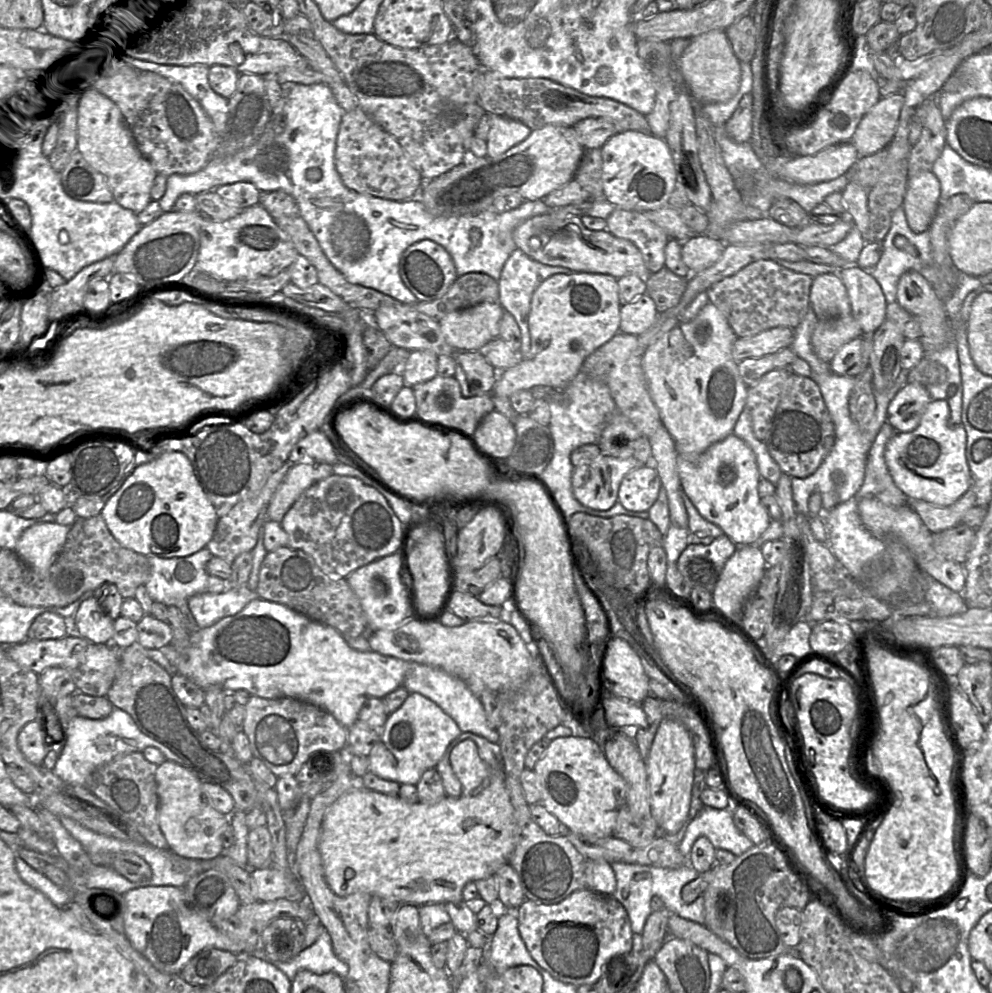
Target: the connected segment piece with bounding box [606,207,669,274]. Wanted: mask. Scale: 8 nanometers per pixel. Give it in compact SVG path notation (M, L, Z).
M615 207L606 219L607 230L615 237L632 242L641 252L644 264L651 274L665 265L666 232L640 211Z

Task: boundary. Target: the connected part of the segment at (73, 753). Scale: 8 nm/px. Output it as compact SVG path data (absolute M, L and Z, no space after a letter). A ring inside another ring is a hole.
M114 707L111 714L104 719L89 719L76 715L68 724L66 741L52 771L66 782L86 785L88 777L97 767L110 762L117 756L142 752L147 747L159 749L167 760L184 766L181 759L161 745L160 742L145 735L138 728L133 718L119 708Z

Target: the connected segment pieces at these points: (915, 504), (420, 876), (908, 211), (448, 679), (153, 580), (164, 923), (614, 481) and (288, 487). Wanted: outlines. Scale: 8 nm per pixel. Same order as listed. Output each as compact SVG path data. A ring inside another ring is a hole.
M970 488L950 506L940 506L914 498L908 498L908 505L919 514L932 533L938 533L962 523L966 512L975 507L975 494Z
M463 740L450 753L451 767L461 782L459 797L446 795L434 804L408 803L361 786L361 779L342 794L325 812L319 836L319 852L325 880L339 896L357 892L396 899L422 906L463 901L462 893L470 881L493 876L504 864L516 844L516 820L505 785L504 770L494 770L478 755L472 740Z
M919 171L908 176L902 207L910 229L926 231L939 205L940 183L931 171Z
M410 663L410 667L407 669L403 681L403 686L410 693L420 693L434 701L457 723L462 732L479 735L492 743L499 741L498 731L489 726L481 701L461 679L437 667Z
M207 547L185 557L164 558L158 556L148 556L150 565L150 576L144 584L149 596L153 601L166 606L178 607L178 603L187 600L193 595L207 592L208 573L206 571L207 562L213 557Z
M142 886L127 891L123 897L127 938L161 972L179 974L193 957L209 948L227 950L238 956L246 953L243 944L233 941L213 923L190 909L185 901L184 890L180 887Z
M601 453L591 462L573 470L571 484L575 498L593 510L609 510L618 500L623 478L645 465L634 459L618 459Z
M303 462L293 465L271 499L267 520L281 523L305 490L333 474L333 465L326 463Z

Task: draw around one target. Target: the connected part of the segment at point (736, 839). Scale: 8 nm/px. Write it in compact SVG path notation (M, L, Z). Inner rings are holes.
M708 806L698 812L685 829L678 849L684 857L688 857L698 837L708 838L715 849L724 849L735 856L743 854L754 846L735 826L732 818L732 807L715 809Z

